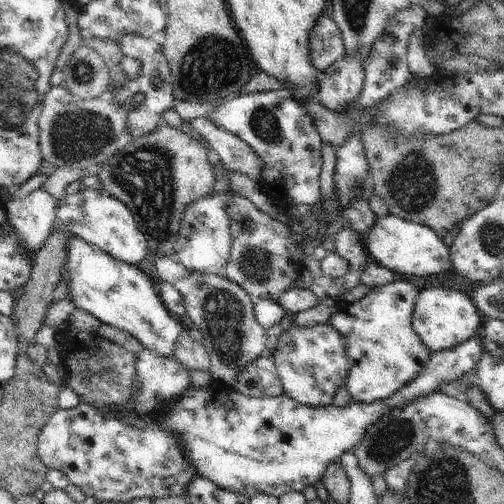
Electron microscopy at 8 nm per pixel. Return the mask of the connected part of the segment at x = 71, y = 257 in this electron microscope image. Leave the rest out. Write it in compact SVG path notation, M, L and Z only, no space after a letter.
M71 234L68 246L63 277L71 278L67 295L71 296L76 309L87 310L103 324L129 332L141 342L144 349L162 356L172 355L174 343L183 331L182 324L170 315L153 279L136 265L115 259L76 235Z

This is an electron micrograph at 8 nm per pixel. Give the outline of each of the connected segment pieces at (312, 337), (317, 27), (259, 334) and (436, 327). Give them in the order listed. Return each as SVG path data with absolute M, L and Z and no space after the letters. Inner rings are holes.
M329 322L306 328L292 324L290 330L283 331L279 336L278 344L270 356L280 375L283 394L304 406L329 405L335 392L345 388L345 378L350 365L341 334L334 330Z
M329 13L315 23L309 41L310 60L320 74L345 54L341 30Z
M156 253L154 266L161 276L161 281L173 284L182 295L185 312L202 333L201 343L210 355L209 373L212 380L235 386L236 375L249 362L265 355L265 328L256 320L253 305L255 300L235 282L212 273L189 271L183 264L177 263L170 256Z
M432 287L421 290L418 295L412 313L412 328L418 333L422 344L428 347L429 354L432 356L437 352L454 349L468 342L481 331L483 320L479 310L471 303L471 298L465 293Z

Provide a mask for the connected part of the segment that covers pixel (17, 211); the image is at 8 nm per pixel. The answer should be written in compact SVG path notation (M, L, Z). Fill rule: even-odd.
M40 187L20 200L4 203L7 219L32 256L57 225L55 214L58 201L59 199Z

